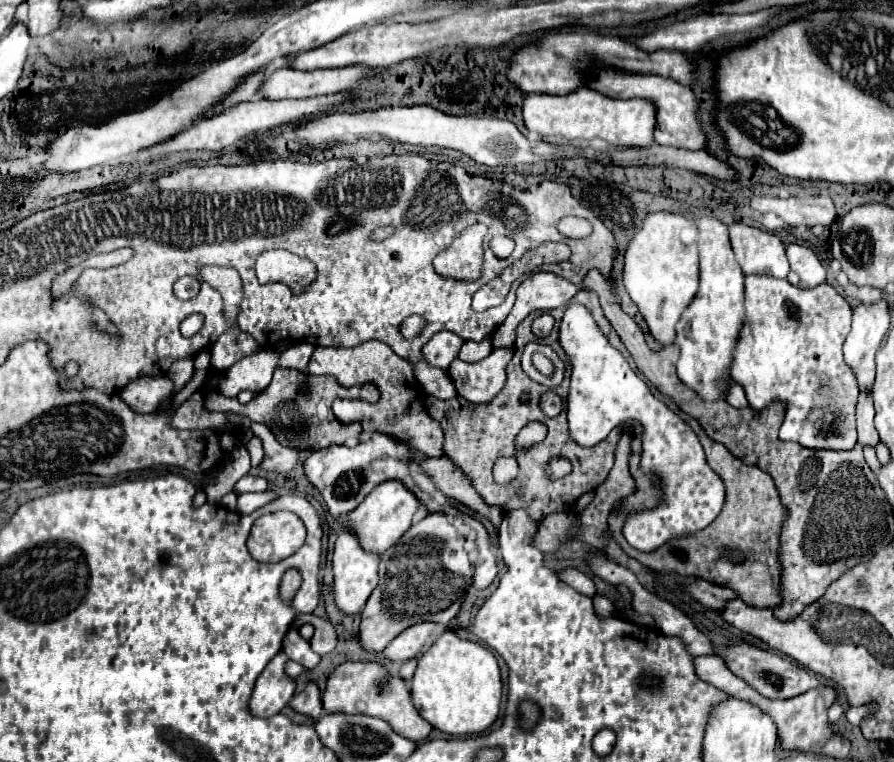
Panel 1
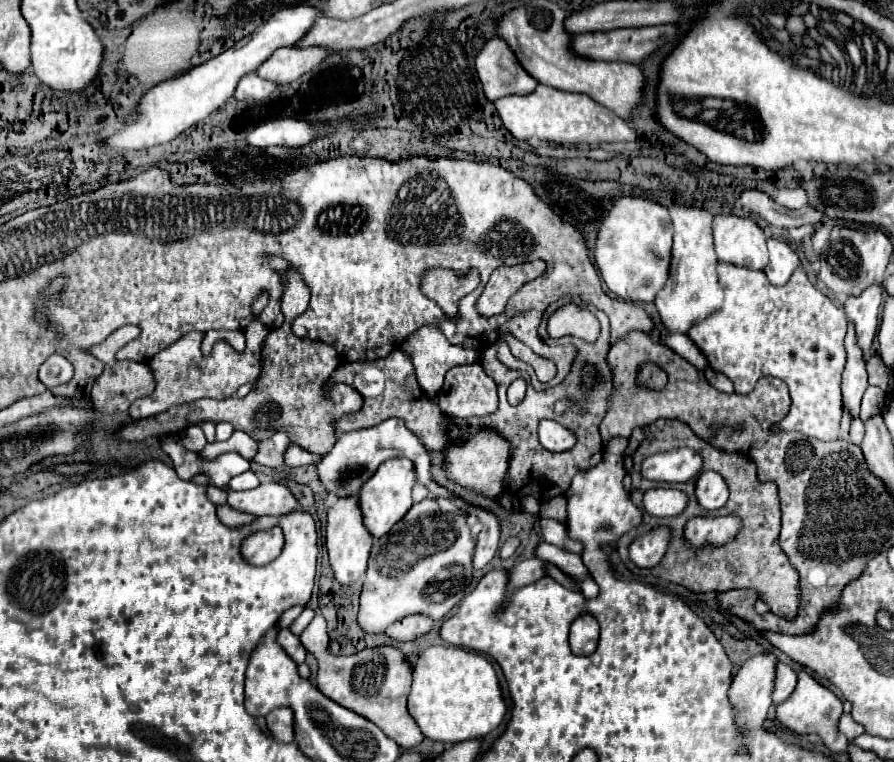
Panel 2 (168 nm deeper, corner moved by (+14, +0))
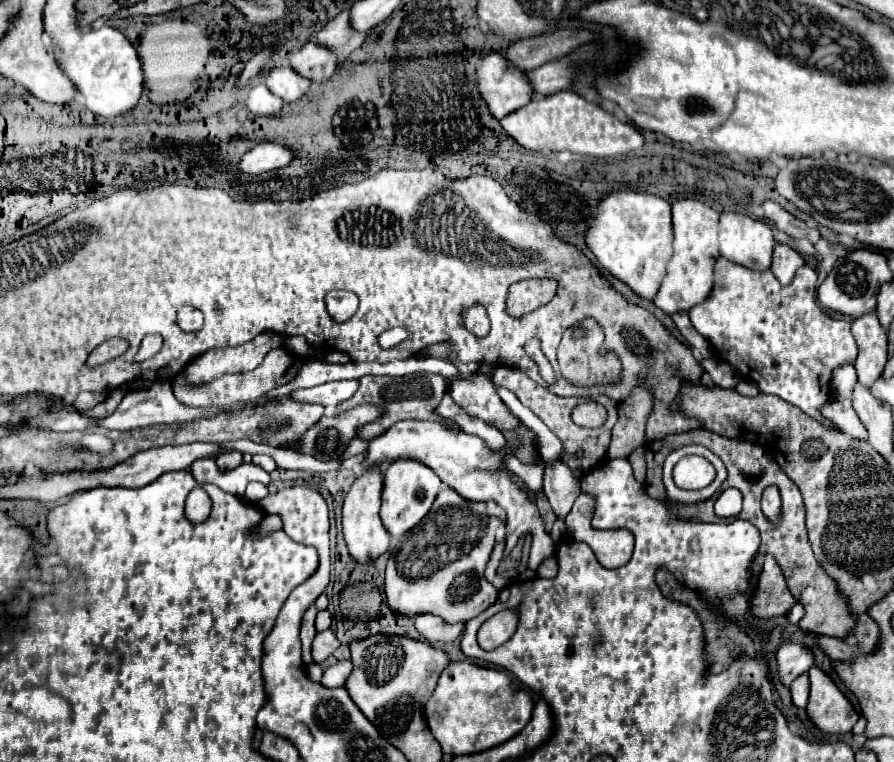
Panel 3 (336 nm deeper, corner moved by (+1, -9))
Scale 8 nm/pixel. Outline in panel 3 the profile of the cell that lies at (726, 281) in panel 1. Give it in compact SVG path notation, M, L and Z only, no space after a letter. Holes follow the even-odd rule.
M680 199L672 203L672 227L674 227L674 255L666 267L666 277L654 297L654 305L672 315L688 311L696 303L702 303L712 291L714 263L718 253L718 219L720 215L696 199Z

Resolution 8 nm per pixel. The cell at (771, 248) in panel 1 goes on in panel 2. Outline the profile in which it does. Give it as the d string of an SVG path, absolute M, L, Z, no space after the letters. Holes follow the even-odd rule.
M715 216L713 236L719 262L729 262L751 270L763 270L769 262L765 244L767 238L753 220Z

